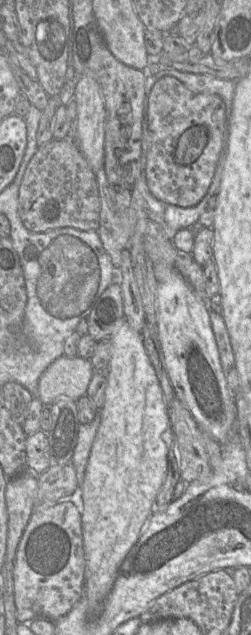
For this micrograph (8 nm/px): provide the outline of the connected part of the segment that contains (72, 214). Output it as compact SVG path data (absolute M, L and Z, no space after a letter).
M72 138L54 140L38 147L29 161L19 190L19 216L32 232L63 227L90 231L100 223L101 201L96 173Z

